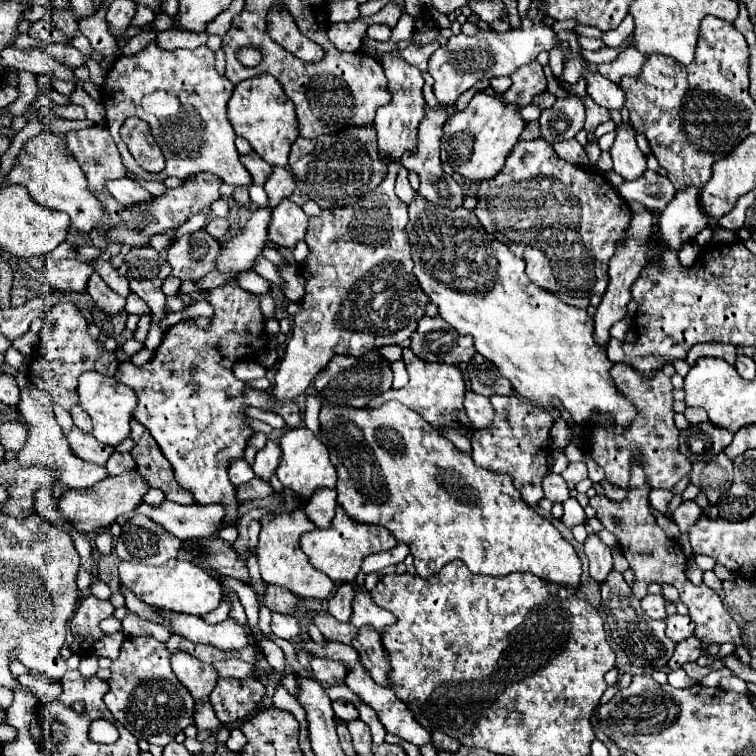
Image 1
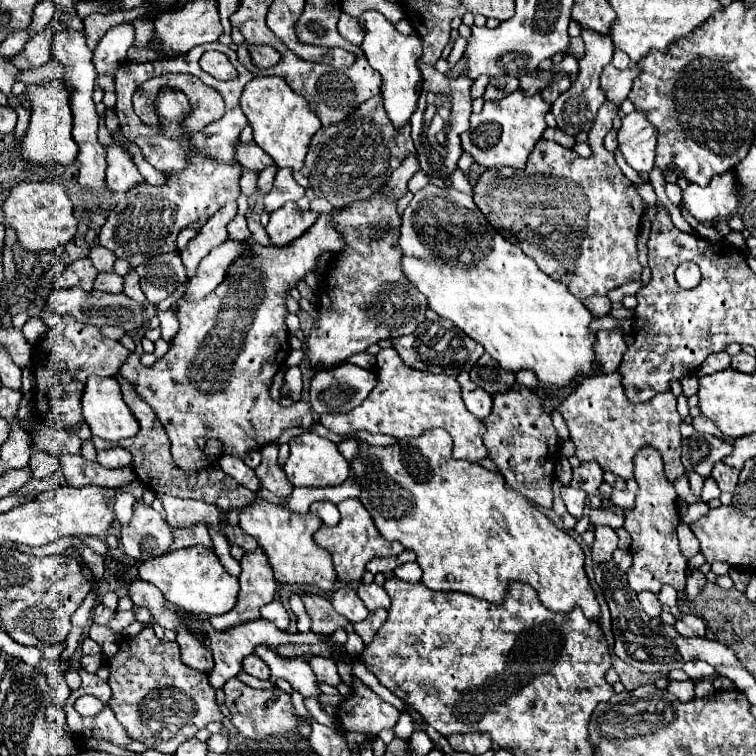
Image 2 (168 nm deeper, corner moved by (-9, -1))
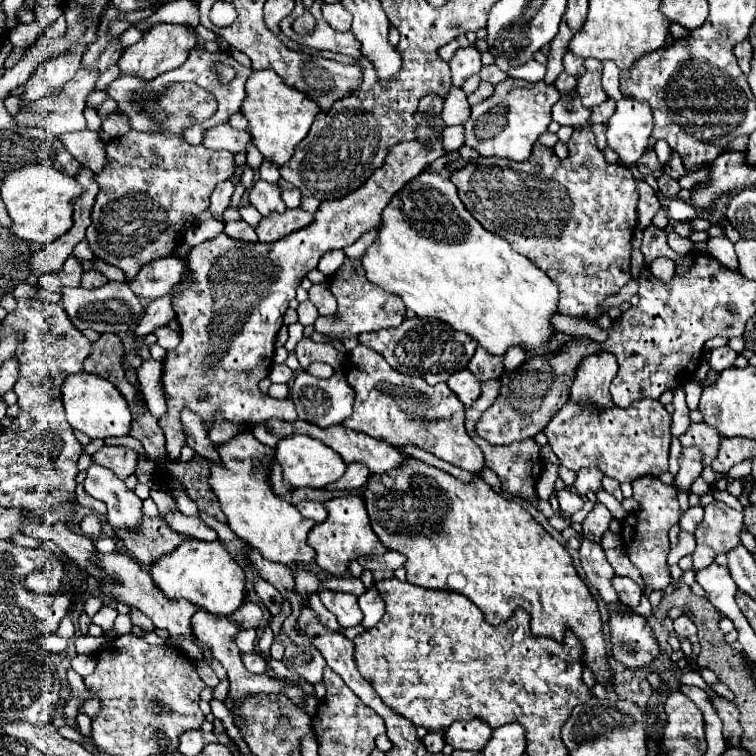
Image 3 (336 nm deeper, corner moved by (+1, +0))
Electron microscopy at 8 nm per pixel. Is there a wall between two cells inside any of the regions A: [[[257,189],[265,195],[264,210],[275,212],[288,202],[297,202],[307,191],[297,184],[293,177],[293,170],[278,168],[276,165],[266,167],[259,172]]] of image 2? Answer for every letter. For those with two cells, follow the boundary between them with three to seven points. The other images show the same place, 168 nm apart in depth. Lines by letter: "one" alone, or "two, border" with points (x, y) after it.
A: two, border (279, 168), (276, 171), (271, 187), (265, 195)

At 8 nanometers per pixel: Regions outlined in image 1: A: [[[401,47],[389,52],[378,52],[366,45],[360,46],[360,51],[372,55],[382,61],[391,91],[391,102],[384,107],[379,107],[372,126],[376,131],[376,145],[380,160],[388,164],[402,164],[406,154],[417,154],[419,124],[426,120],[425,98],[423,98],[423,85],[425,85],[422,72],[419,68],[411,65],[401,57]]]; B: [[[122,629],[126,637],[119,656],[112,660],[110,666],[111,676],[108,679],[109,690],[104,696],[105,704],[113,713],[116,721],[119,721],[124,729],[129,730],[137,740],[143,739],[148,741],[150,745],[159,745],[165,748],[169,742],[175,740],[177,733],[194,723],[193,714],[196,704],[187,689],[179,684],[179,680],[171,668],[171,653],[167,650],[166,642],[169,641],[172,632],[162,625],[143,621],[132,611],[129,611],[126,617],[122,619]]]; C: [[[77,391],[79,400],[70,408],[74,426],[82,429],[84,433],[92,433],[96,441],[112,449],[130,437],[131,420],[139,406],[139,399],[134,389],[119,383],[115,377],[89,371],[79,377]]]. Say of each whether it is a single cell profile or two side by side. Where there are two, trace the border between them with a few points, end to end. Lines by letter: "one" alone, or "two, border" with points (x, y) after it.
A: one
B: two, border (126, 636), (144, 634), (153, 636), (165, 644)
C: two, border (78, 402), (90, 419), (92, 432)

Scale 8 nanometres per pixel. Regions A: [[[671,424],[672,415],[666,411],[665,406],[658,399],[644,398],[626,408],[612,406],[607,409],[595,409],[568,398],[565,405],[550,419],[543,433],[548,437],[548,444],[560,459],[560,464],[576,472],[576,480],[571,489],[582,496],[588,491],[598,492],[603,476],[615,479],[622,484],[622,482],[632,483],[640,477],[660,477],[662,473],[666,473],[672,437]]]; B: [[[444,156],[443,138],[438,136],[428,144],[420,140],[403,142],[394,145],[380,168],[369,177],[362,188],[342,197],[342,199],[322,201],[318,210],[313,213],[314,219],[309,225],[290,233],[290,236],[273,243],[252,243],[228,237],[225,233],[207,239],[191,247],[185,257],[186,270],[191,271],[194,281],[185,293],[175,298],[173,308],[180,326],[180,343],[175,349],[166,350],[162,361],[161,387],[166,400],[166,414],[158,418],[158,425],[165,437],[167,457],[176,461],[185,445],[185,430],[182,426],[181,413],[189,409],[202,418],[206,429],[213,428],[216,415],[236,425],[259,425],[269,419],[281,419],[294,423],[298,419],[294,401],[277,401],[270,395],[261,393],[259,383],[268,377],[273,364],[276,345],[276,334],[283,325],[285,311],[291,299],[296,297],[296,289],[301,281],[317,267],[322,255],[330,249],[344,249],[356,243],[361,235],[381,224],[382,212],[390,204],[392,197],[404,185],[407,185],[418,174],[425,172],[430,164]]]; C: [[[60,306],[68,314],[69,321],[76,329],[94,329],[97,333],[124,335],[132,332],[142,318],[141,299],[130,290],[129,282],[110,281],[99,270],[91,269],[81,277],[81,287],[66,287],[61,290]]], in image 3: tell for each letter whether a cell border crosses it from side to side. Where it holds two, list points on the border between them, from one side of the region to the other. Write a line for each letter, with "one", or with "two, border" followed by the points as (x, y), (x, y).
A: two, border (576, 472), (580, 468), (593, 465), (603, 475)
B: one
C: two, border (108, 279), (97, 288), (88, 289), (81, 287)

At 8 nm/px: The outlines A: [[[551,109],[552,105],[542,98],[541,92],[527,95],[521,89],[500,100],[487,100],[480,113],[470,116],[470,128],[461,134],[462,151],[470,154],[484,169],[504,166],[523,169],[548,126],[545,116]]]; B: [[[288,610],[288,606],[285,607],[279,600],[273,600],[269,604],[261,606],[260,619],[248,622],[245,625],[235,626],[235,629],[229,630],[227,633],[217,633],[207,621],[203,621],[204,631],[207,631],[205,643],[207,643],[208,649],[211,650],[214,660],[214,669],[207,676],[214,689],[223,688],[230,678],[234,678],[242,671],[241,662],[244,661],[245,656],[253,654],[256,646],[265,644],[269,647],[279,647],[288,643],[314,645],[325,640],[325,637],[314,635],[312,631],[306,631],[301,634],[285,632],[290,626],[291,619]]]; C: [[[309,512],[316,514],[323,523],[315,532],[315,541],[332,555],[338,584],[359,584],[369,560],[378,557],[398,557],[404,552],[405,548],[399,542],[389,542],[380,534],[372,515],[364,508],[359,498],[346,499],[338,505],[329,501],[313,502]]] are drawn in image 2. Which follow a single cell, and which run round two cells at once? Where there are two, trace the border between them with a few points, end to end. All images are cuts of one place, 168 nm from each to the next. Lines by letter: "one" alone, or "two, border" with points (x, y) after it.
A: one
B: two, border (261, 618), (273, 625), (284, 631)
C: two, border (337, 505), (339, 511), (338, 521), (331, 526), (323, 525)

